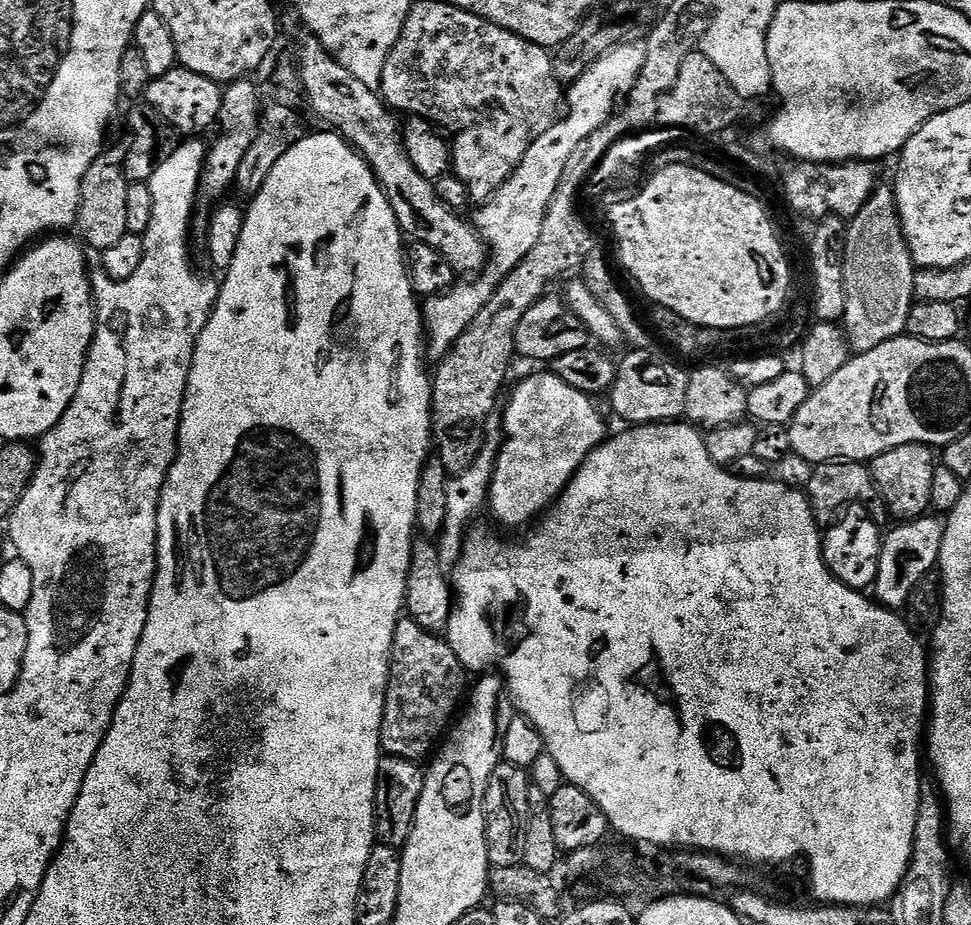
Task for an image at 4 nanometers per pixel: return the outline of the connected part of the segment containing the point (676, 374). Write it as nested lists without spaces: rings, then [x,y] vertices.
[[[637,348],[616,366],[616,380],[610,389],[612,408],[628,426],[676,422],[684,416],[689,373],[683,372],[675,359],[667,360],[655,350]]]

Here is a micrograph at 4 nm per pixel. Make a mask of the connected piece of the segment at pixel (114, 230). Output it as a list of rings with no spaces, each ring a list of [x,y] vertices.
[[[109,147],[86,170],[80,187],[80,205],[76,215],[75,227],[80,228],[79,239],[89,249],[99,253],[105,252],[110,246],[114,246],[126,233],[126,194],[129,182],[124,176],[124,154],[118,147]]]

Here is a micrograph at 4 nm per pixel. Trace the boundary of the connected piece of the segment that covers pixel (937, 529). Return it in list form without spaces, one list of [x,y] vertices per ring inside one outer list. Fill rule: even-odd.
[[[925,514],[917,520],[905,520],[895,526],[897,528],[892,528],[889,532],[887,529],[883,537],[884,545],[880,551],[874,593],[876,592],[875,599],[884,607],[900,610],[907,605],[910,594],[927,577],[924,575],[939,565],[945,521],[939,515]]]

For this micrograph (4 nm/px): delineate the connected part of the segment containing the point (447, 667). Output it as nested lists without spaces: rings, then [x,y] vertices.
[[[411,618],[399,620],[392,643],[392,665],[388,671],[388,689],[380,727],[381,749],[389,756],[417,762],[423,761],[423,756],[431,757],[465,699],[464,676],[464,664],[443,635],[428,632]]]

